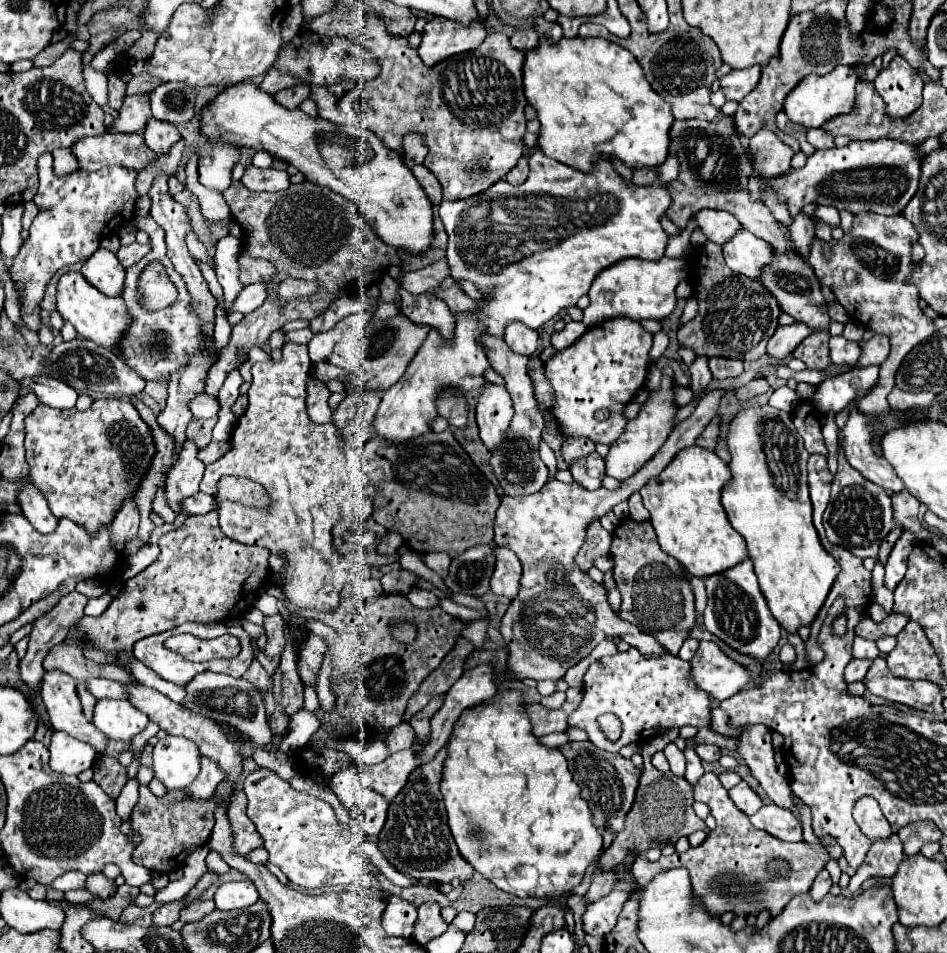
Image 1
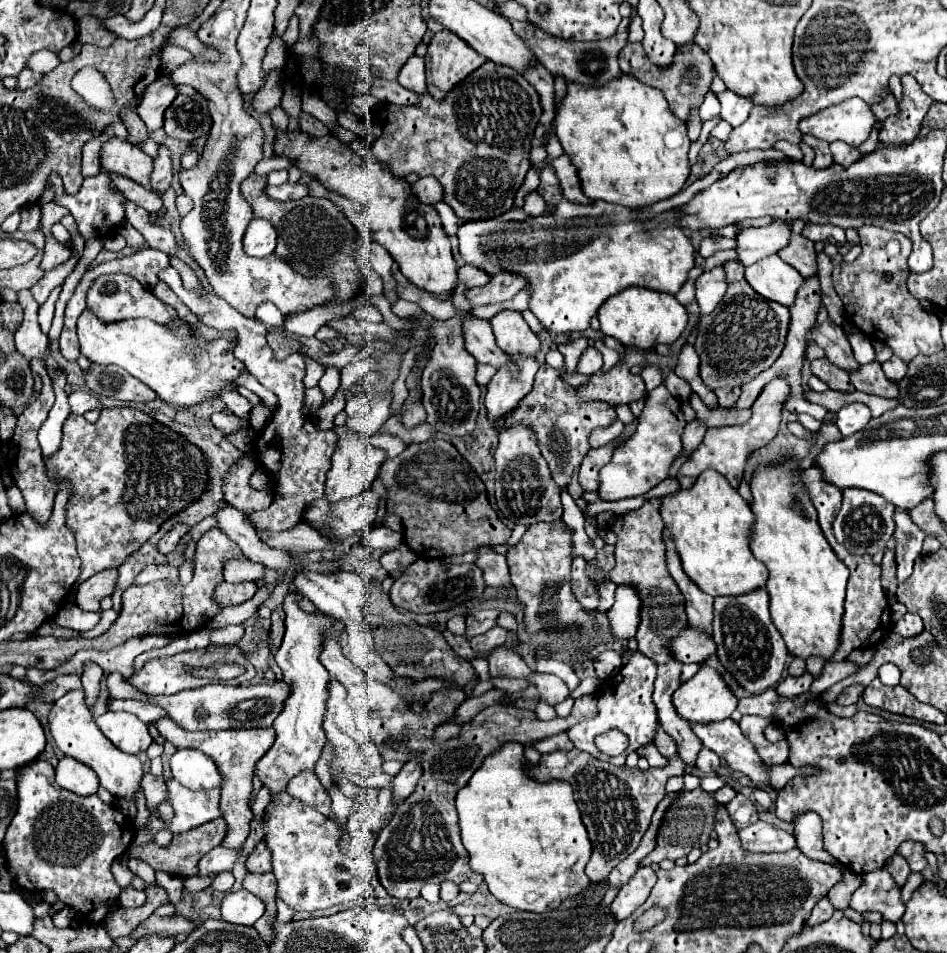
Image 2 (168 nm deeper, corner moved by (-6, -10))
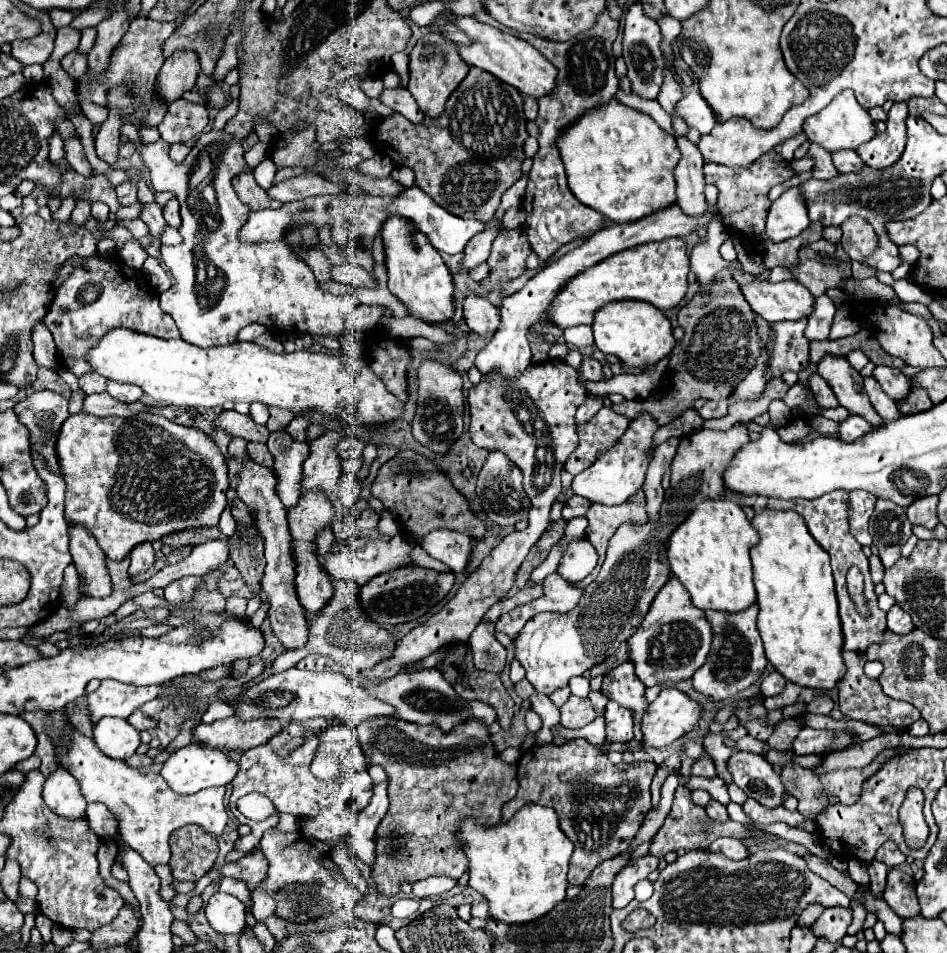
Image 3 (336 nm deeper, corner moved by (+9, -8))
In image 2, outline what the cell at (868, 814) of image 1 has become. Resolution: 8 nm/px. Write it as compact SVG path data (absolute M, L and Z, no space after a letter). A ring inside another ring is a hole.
M894 854L894 856L888 860L886 870L892 874L892 878L896 880L896 884L900 884L900 888L906 884L906 880L908 880L908 876L910 876L908 862L906 862L902 856L898 856L898 854Z

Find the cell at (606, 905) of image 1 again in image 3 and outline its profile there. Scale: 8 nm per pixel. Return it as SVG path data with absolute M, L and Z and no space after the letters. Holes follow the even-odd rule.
M647 854L645 858L635 860L633 864L625 866L613 882L613 908L625 908L633 900L633 886L647 878L651 870L655 870L659 864L659 858L653 858Z

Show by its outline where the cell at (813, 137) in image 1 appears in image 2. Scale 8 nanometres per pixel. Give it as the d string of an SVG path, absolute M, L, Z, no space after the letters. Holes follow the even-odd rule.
M832 142L830 150L832 150L832 156L834 156L836 164L842 164L842 166L850 166L864 156L864 152L860 152L858 148L852 148L844 142Z

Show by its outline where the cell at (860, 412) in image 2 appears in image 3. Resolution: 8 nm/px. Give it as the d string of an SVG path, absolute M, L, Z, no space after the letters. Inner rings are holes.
M849 414L845 420L839 422L839 438L849 442L853 438L859 438L865 430L869 430L869 422L857 414Z

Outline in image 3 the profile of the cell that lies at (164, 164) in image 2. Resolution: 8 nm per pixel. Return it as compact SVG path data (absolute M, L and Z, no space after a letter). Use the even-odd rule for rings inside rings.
M123 182L117 186L117 196L119 196L119 202L123 206L129 206L129 204L135 204L137 202L137 182Z

